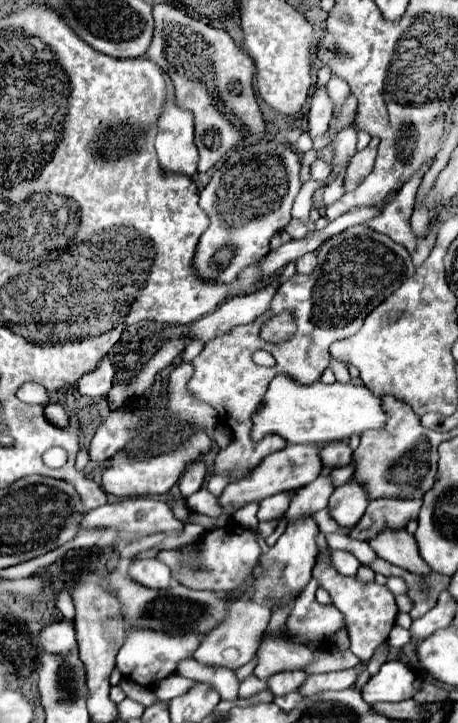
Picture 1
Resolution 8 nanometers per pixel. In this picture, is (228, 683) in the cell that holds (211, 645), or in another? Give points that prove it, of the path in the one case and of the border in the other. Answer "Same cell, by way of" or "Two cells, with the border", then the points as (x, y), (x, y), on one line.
Two cells, with the border (194, 657), (199, 663), (205, 665), (214, 665), (215, 667), (231, 668), (232, 670), (236, 671)

